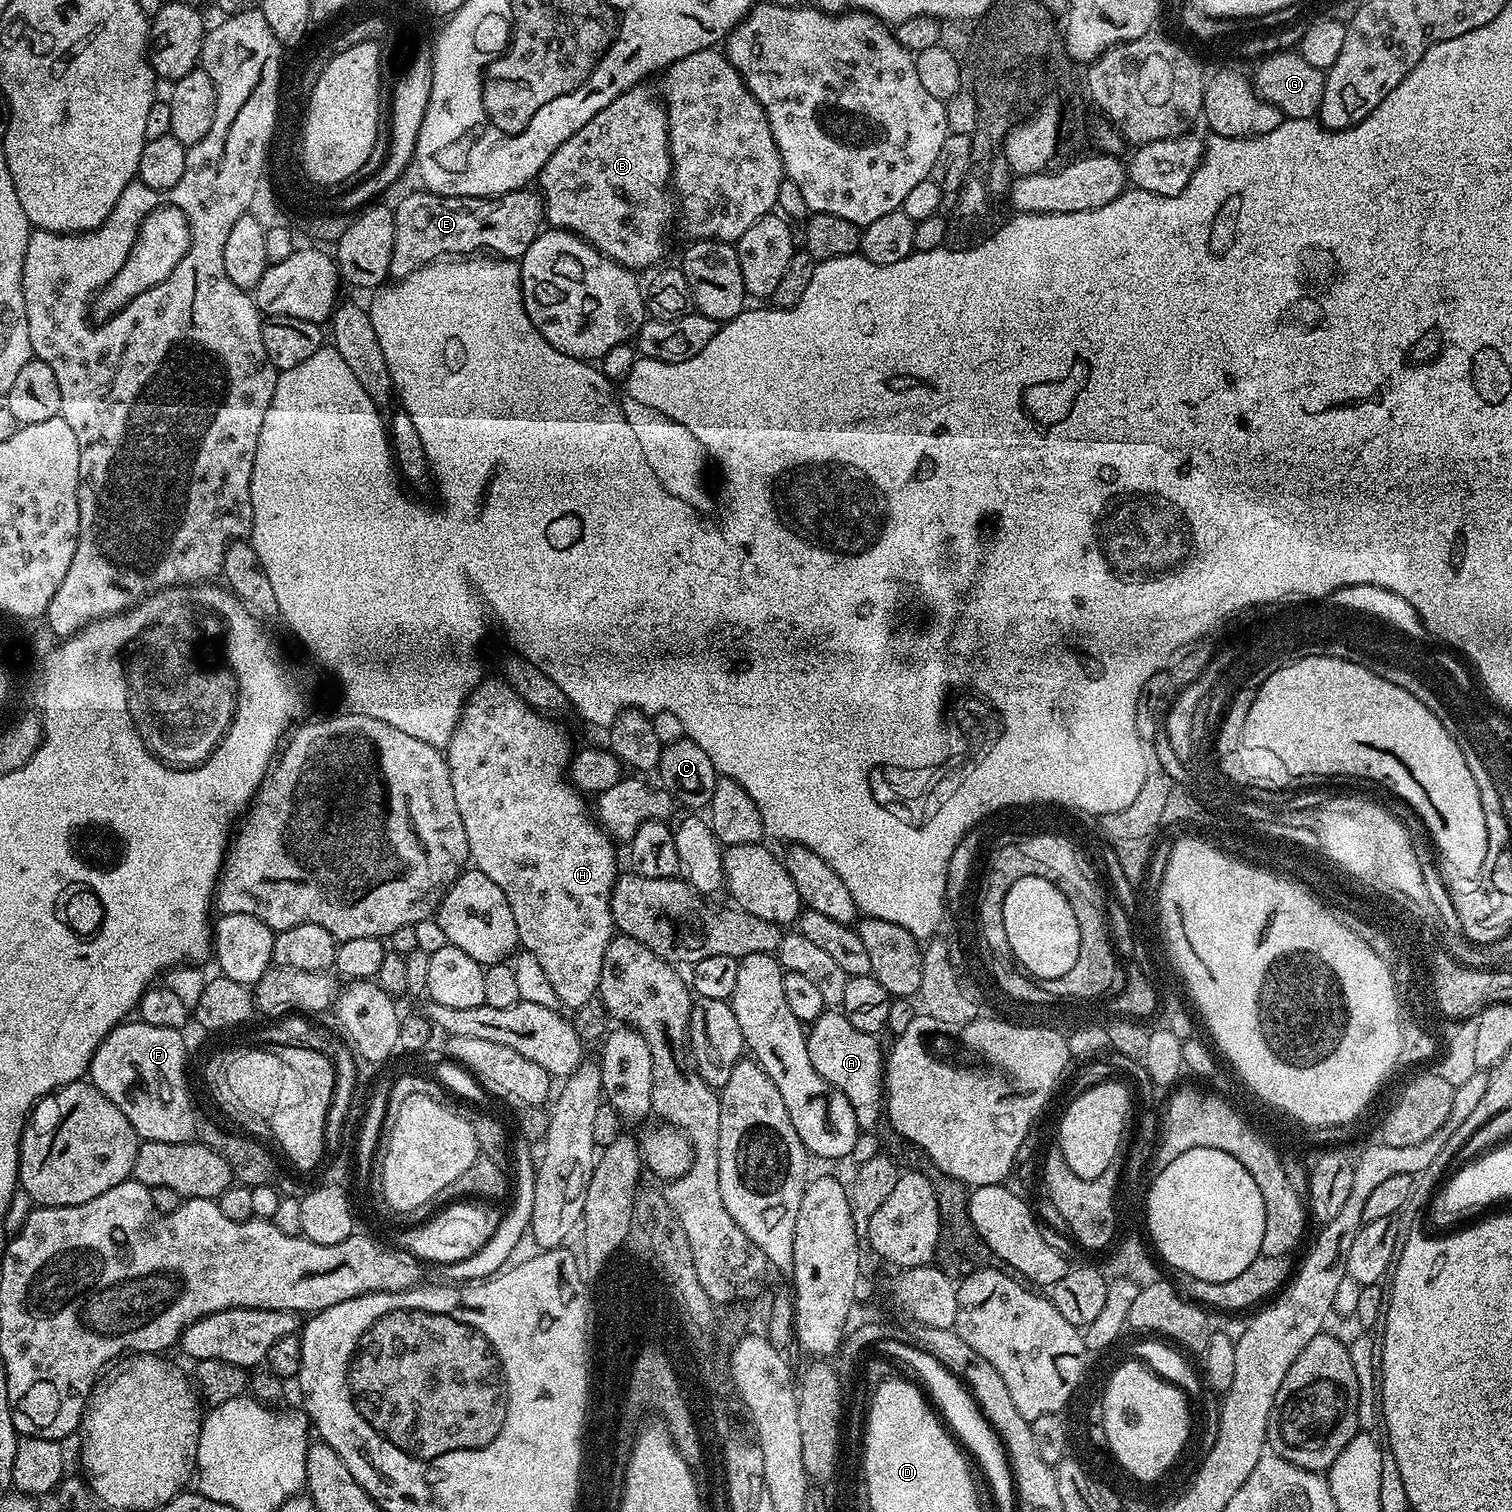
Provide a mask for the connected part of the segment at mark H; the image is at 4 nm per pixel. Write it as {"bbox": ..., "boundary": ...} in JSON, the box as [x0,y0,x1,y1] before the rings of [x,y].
{"bbox":[446,678,618,1010],"boundary":[[[500,678],[487,680],[485,679],[472,689],[472,695],[464,704],[460,720],[456,723],[450,742],[446,745],[448,769],[454,786],[454,802],[458,802],[458,814],[462,814],[462,826],[466,826],[468,855],[475,871],[486,874],[486,878],[490,878],[490,882],[497,884],[502,890],[502,894],[506,894],[506,902],[510,902],[510,910],[514,914],[514,926],[519,947],[525,952],[534,954],[534,958],[538,958],[538,966],[542,966],[542,974],[551,995],[553,992],[569,1010],[575,1010],[597,995],[602,974],[602,962],[606,958],[606,950],[614,935],[612,907],[608,903],[612,897],[612,888],[618,879],[618,871],[616,872],[617,845],[598,823],[589,801],[588,804],[584,801],[585,793],[568,777],[574,748],[572,750],[572,744],[568,741],[567,734],[554,721],[543,720],[540,717],[543,715],[527,704],[512,689],[511,684]]]}

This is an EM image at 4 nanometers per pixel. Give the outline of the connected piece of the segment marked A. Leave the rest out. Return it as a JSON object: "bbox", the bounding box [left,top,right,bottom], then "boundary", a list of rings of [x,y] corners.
{"bbox":[806,1010,886,1129],"boundary":[[[825,1010],[817,1020],[811,1021],[806,1035],[810,1062],[814,1062],[814,1070],[818,1070],[818,1074],[822,1074],[822,1078],[827,1080],[833,1088],[842,1090],[842,1094],[850,1098],[861,1129],[875,1129],[877,1127],[875,1124],[882,1120],[882,1105],[886,1100],[886,1060],[882,1052],[880,1056],[880,1044],[876,1041],[879,1039],[871,1032],[863,1032],[855,1028],[840,1010]]]}

